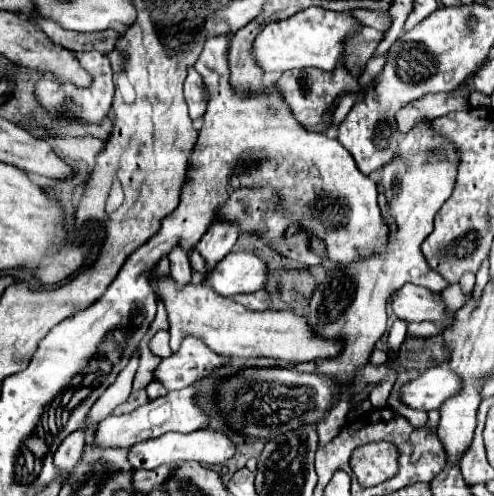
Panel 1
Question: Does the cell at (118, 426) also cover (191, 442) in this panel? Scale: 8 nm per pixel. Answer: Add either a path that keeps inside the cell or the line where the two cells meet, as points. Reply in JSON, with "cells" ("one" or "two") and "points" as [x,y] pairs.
{"cells":"two","points":[[129,448],[135,444],[146,442],[148,439],[157,439],[162,435],[169,434],[169,432],[191,433],[198,429],[205,429]]}

